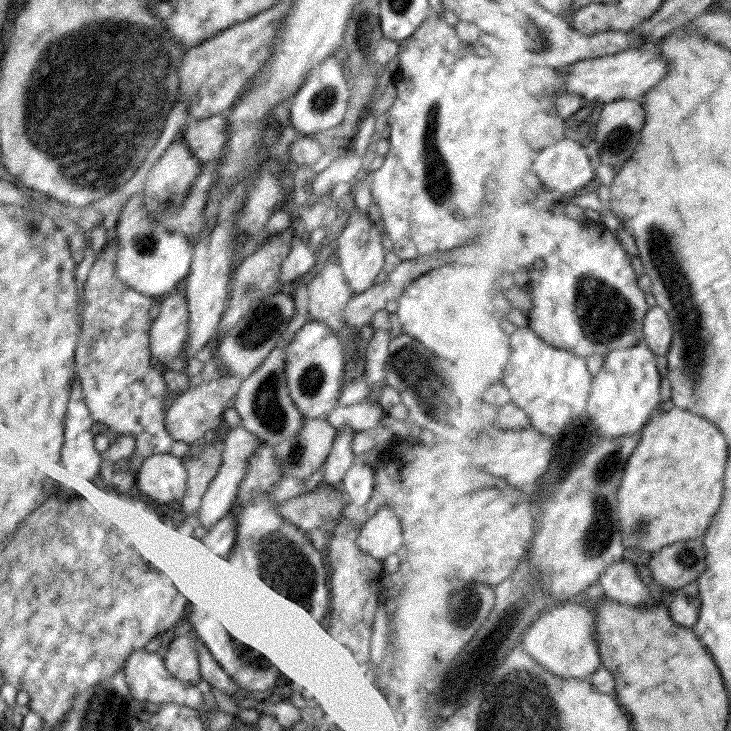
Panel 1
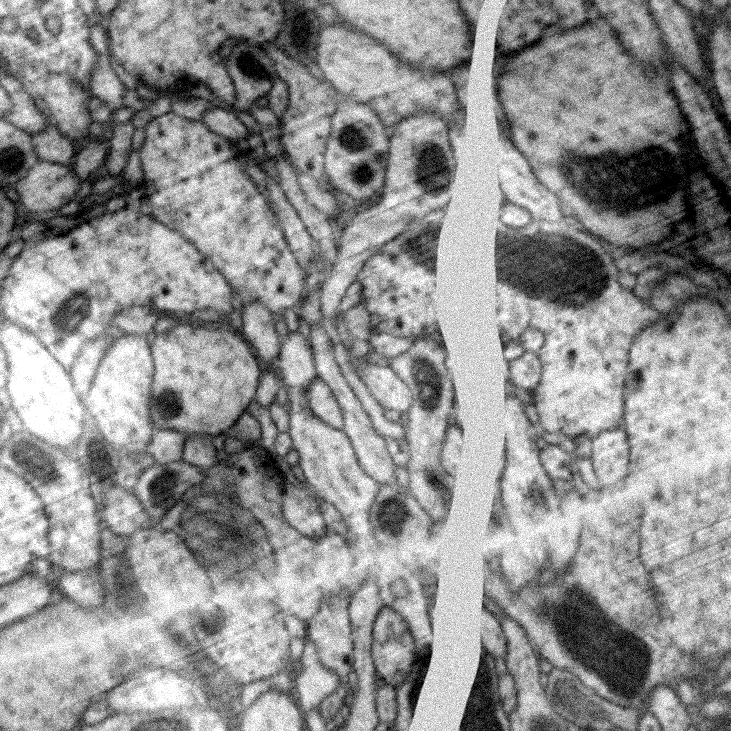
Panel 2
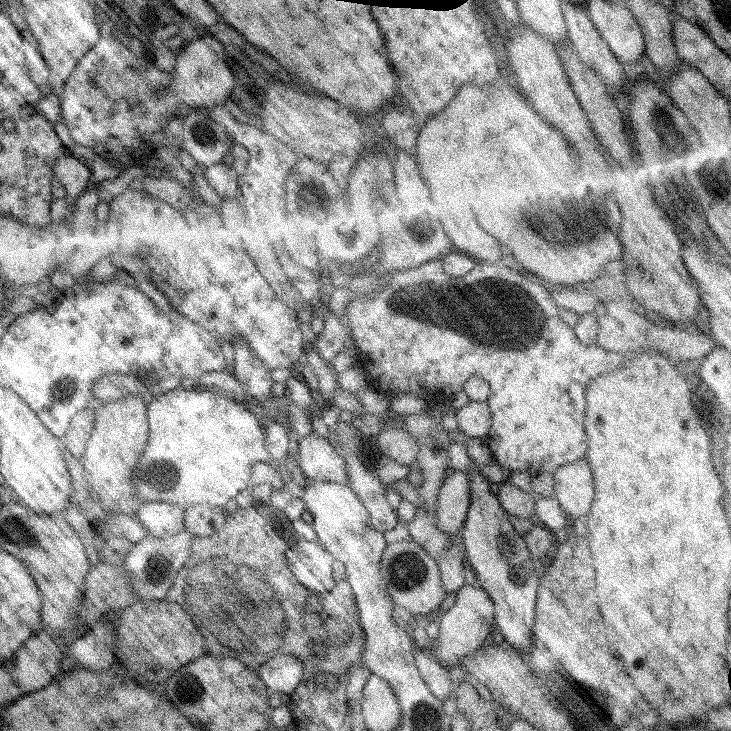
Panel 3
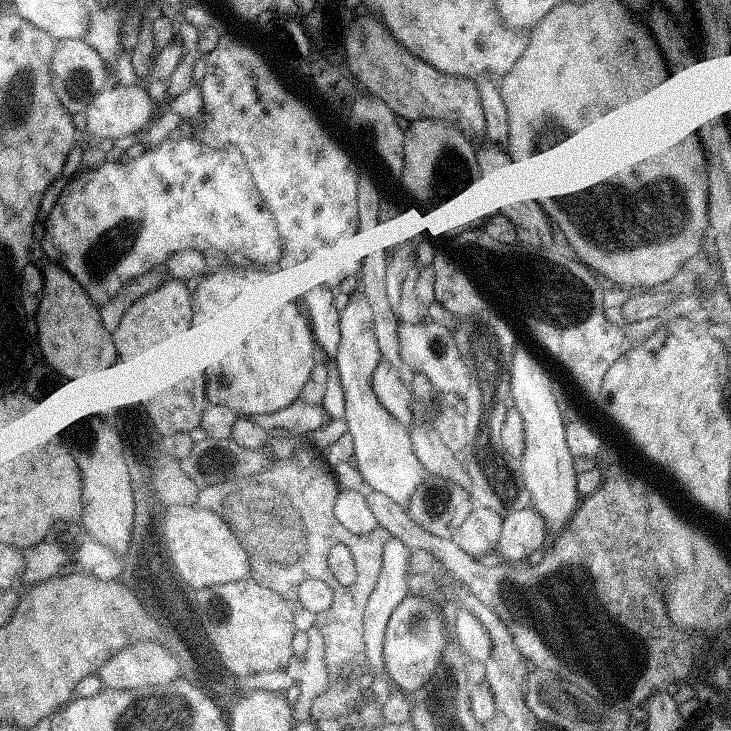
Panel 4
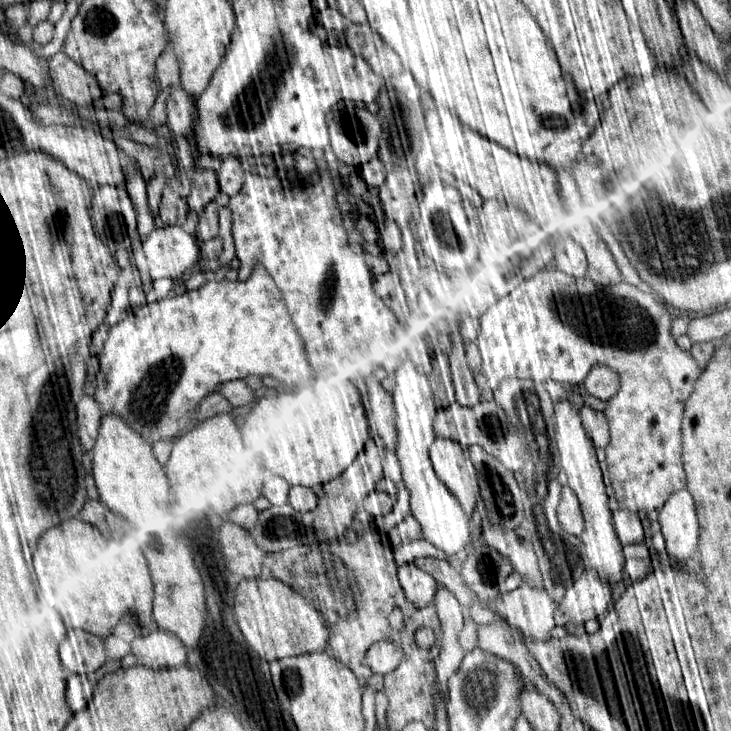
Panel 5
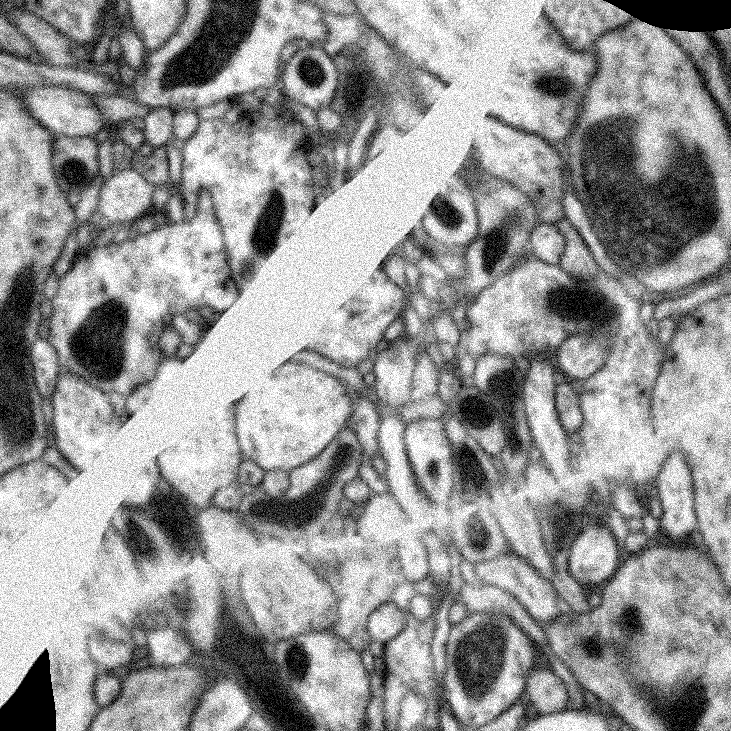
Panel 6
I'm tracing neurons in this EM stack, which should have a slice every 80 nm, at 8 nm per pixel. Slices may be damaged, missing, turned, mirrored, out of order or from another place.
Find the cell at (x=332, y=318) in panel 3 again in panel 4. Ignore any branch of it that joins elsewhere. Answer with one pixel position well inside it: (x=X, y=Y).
(x=442, y=177)

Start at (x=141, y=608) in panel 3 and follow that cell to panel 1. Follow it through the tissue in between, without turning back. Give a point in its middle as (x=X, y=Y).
(x=482, y=536)

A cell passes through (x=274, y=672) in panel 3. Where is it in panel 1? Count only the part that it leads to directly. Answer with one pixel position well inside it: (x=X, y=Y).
(x=379, y=538)

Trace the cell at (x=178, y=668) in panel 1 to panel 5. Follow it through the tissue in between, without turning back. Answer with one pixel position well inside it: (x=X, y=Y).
(x=543, y=715)

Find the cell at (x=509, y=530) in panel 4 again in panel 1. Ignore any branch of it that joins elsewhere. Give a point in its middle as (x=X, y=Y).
(x=161, y=477)

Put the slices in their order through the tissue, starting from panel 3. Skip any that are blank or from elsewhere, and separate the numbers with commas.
3, 2, 4, 5, 6, 1

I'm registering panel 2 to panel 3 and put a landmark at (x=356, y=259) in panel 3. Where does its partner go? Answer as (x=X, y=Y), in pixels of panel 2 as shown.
(x=367, y=201)

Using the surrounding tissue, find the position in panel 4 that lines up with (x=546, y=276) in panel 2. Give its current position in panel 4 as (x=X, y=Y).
(x=529, y=293)

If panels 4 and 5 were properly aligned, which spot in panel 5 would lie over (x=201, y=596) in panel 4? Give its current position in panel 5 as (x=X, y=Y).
(x=271, y=666)

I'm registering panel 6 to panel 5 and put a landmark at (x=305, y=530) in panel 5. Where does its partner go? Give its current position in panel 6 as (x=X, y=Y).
(x=280, y=515)

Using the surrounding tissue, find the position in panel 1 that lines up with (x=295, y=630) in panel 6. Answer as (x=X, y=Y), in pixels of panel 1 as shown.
(x=471, y=570)

